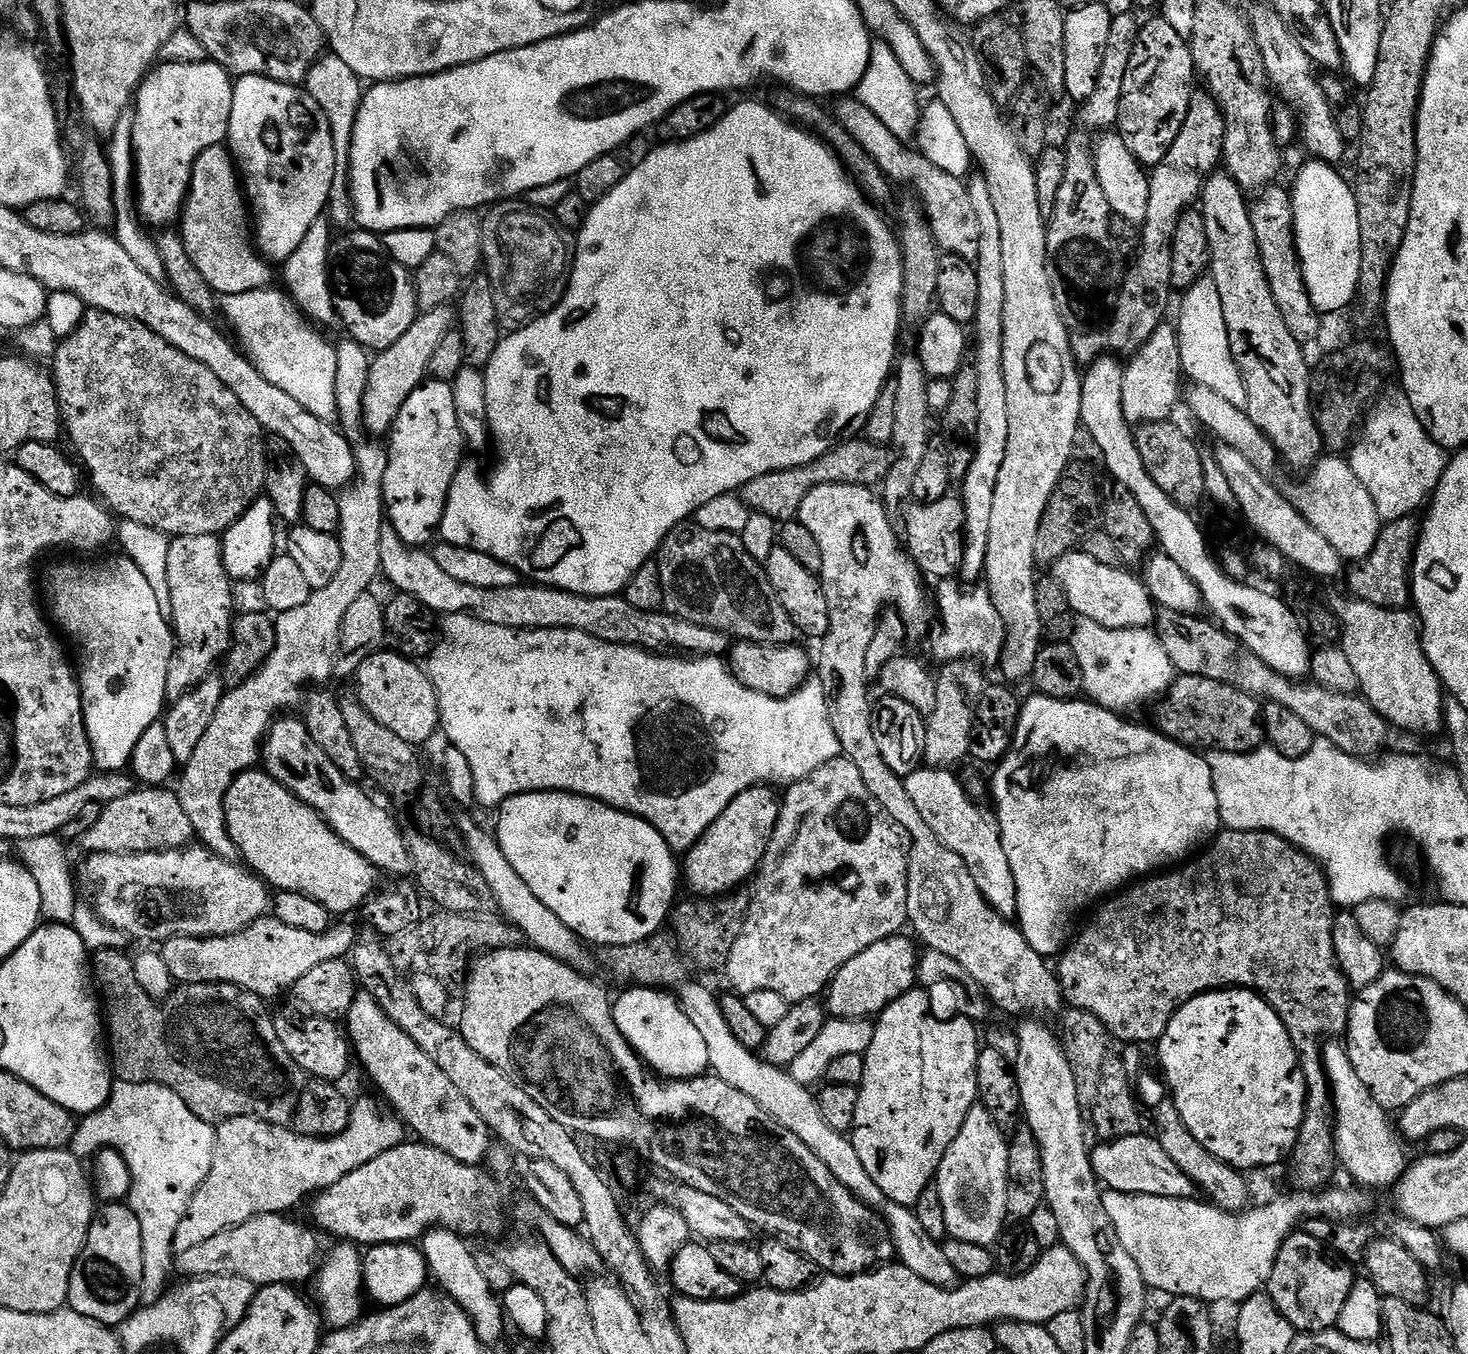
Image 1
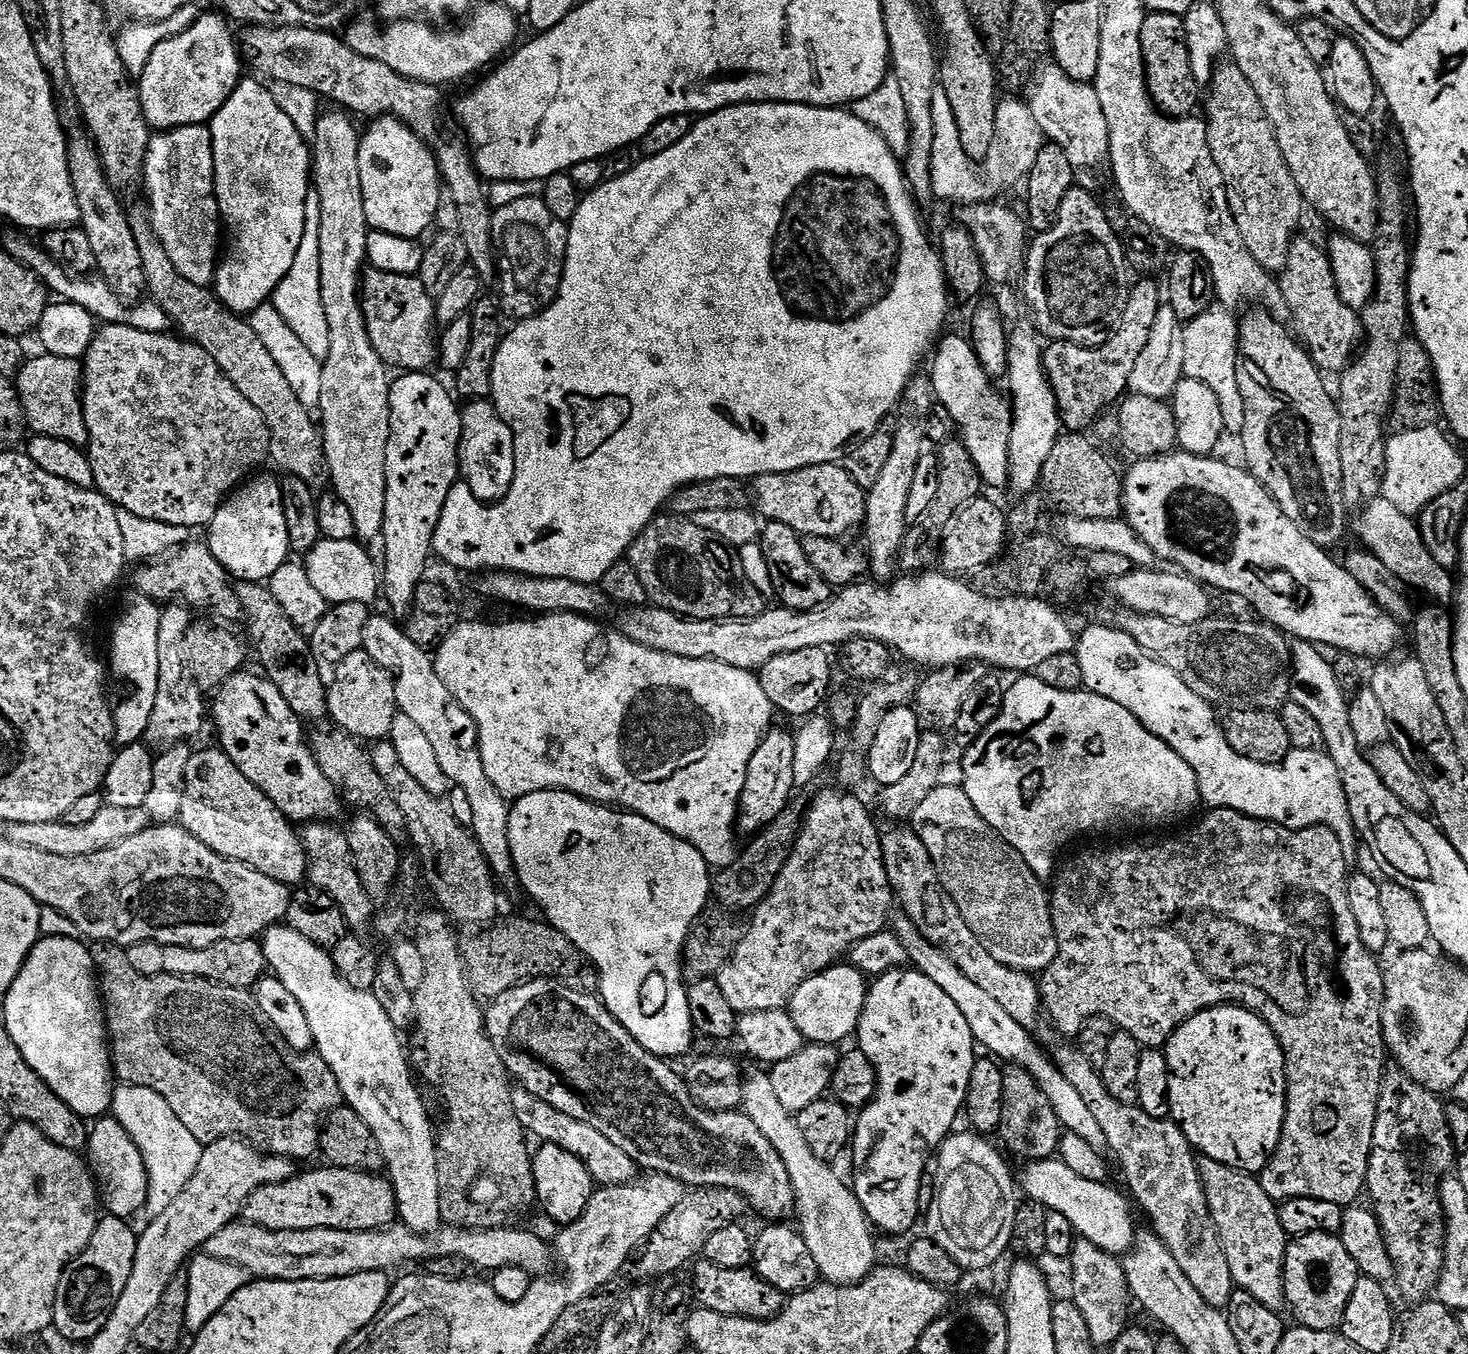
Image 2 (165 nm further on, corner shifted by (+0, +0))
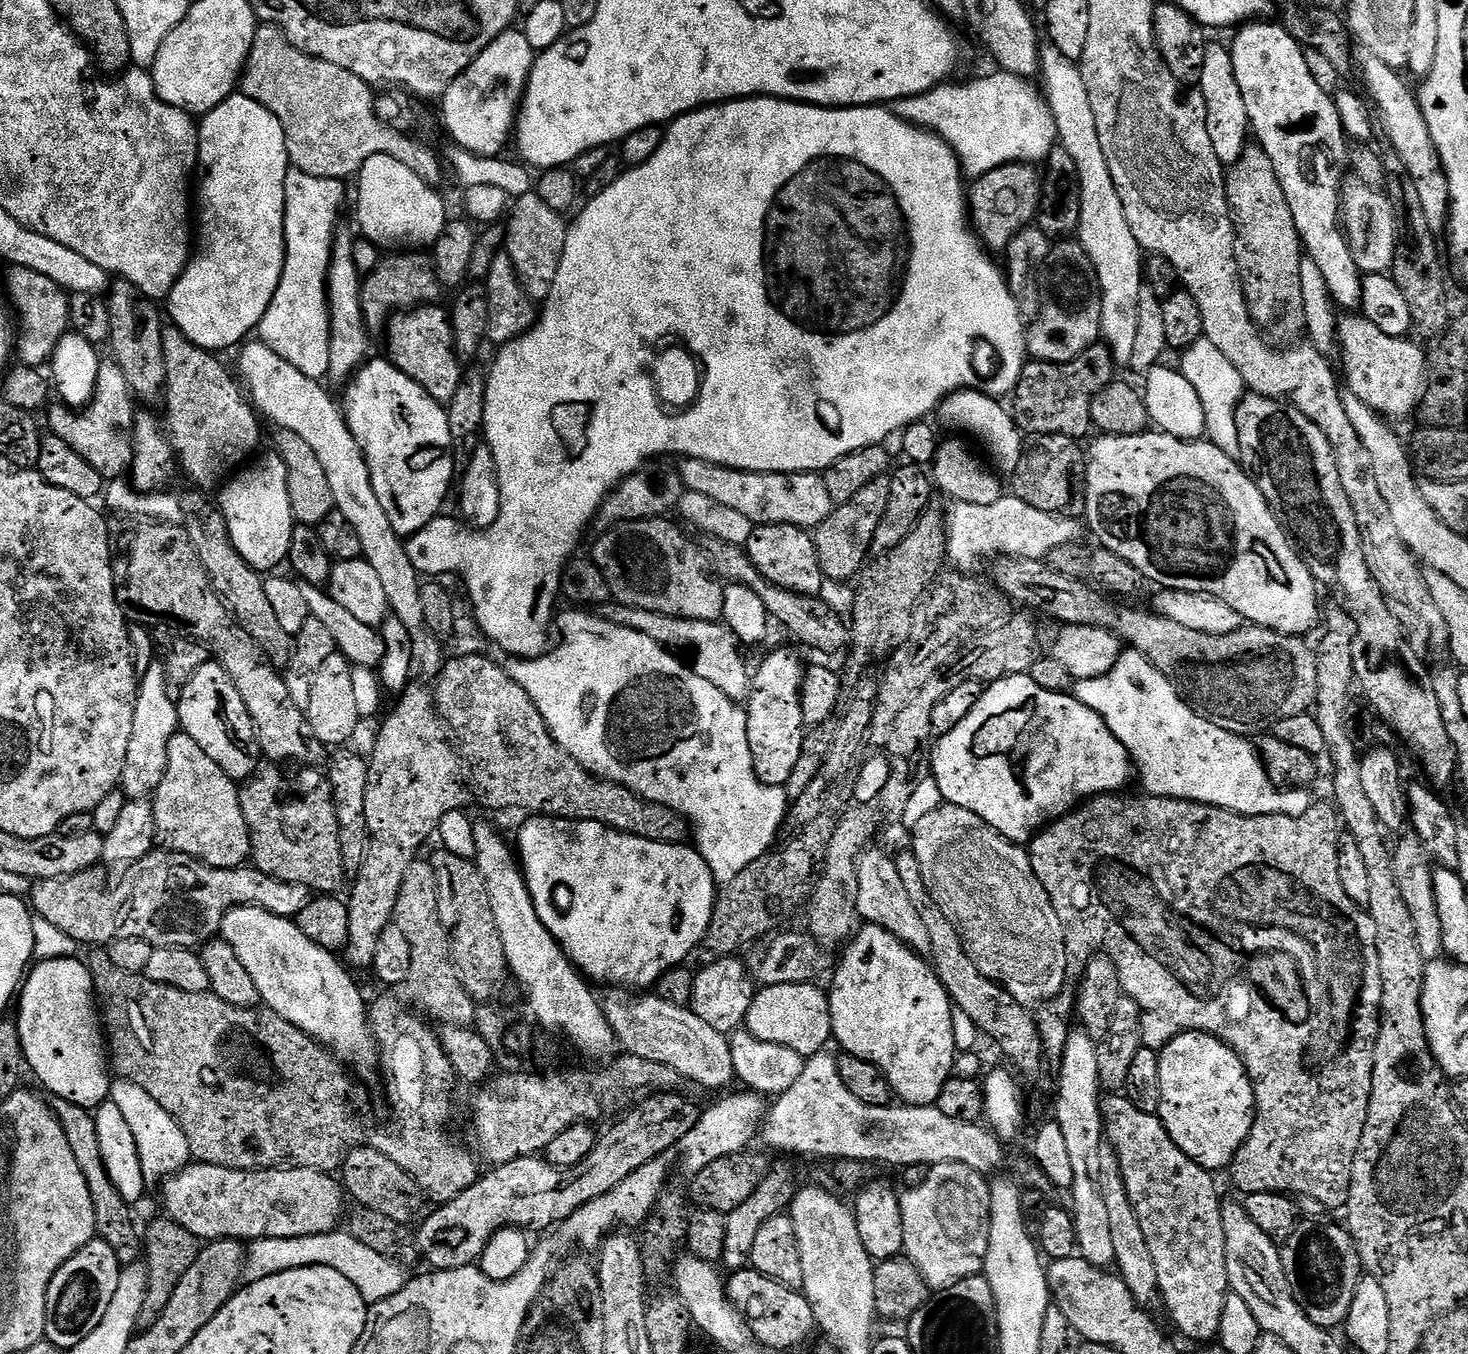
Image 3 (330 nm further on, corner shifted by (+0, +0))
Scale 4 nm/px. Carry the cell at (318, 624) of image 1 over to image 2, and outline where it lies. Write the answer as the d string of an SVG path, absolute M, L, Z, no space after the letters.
M332 110L321 115L319 122L316 124L316 135L314 137L314 159L312 162L312 179L314 181L314 192L320 195L320 205L318 211L320 213L320 269L322 270L322 306L326 306L326 318L330 322L330 354L322 363L324 365L324 373L322 374L322 398L320 399L319 415L324 415L322 419L322 435L324 438L324 453L326 454L326 462L328 463L327 475L332 476L331 487L334 489L338 498L342 498L342 502L346 502L346 506L354 513L354 524L356 526L356 535L361 541L368 540L379 541L384 534L384 515L386 514L386 446L390 442L390 383L389 365L384 363L383 358L378 354L378 350L374 348L370 342L370 334L366 326L366 318L364 317L364 305L362 303L362 277L366 271L366 261L368 260L367 238L370 231L370 225L366 218L366 202L362 194L362 170L360 169L360 142L362 139L361 129L356 129L357 121L353 119L347 111Z

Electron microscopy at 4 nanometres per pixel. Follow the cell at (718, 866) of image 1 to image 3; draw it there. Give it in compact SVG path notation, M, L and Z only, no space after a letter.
M780 648L770 653L761 662L760 669L754 672L754 693L746 704L748 726L754 745L756 772L765 783L773 786L787 785L804 749L806 721L802 693L805 671L806 664L790 649Z

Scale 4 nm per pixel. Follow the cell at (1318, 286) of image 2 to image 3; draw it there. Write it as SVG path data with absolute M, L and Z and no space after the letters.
M1363 314L1346 316L1338 324L1338 346L1344 350L1348 384L1360 399L1357 401L1388 418L1408 416L1415 408L1417 411L1424 403L1430 383L1430 360L1426 352L1412 338L1386 334Z

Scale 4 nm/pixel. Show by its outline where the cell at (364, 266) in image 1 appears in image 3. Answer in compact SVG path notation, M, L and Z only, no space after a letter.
M421 306L399 313L386 328L387 355L396 367L428 389L437 400L444 402L459 391L466 372L460 369L461 357L456 345L456 330L452 326L452 313L447 307L440 307Z

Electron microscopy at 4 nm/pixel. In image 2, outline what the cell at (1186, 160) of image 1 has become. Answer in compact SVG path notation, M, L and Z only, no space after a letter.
M1140 278L1133 283L1132 293L1130 294L1130 298L1126 302L1126 310L1122 314L1122 318L1120 319L1120 327L1117 328L1116 333L1114 333L1107 344L1099 344L1097 348L1081 348L1078 344L1066 344L1063 342L1052 342L1047 345L1047 348L1044 352L1044 373L1048 376L1048 381L1050 382L1050 386L1052 389L1056 391L1056 401L1058 402L1058 406L1060 407L1060 423L1063 425L1065 429L1069 433L1072 434L1084 434L1089 430L1088 427L1091 426L1092 423L1095 422L1096 419L1099 418L1100 415L1103 414L1104 411L1107 410L1108 407L1115 405L1117 401L1121 399L1129 391L1128 383L1130 382L1130 374L1134 374L1134 366L1138 363L1138 356L1142 354L1142 350L1146 350L1146 344L1150 342L1150 334L1154 330L1154 322L1158 319L1158 312L1160 310L1160 306L1162 303L1162 288L1156 285L1157 281L1152 278Z

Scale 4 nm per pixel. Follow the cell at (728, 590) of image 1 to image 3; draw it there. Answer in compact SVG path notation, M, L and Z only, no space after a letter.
M635 520L607 529L590 553L591 559L604 572L621 604L687 620L720 620L724 615L725 581L704 557L703 550L670 521Z

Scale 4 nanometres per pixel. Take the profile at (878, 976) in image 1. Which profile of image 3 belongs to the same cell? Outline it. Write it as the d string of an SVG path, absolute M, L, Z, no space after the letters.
M813 982L807 984L770 984L763 987L750 1006L748 1018L746 1021L747 1031L755 1035L759 1040L772 1042L776 1041L782 1045L788 1045L791 1048L805 1054L815 1054L825 1047L824 1044L834 1036L833 1027L833 1001L829 993L824 993L819 988L820 984Z

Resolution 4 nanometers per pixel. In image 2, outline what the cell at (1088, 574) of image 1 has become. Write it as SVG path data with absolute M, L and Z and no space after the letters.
M1136 568L1130 574L1111 581L1112 596L1116 599L1113 601L1119 607L1128 608L1143 616L1170 618L1170 622L1175 624L1197 624L1213 615L1213 593L1205 585L1176 570L1160 571L1156 568Z

